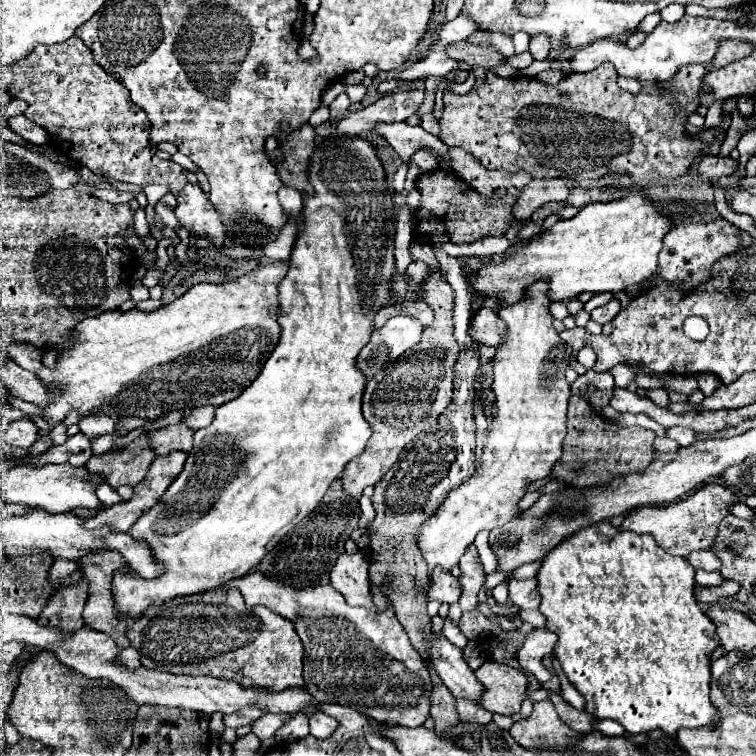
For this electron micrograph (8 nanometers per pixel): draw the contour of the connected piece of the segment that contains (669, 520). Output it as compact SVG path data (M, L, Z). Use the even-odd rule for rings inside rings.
M707 483L701 489L697 489L693 495L677 503L671 503L665 507L643 507L643 509L631 511L625 517L621 529L629 529L635 533L649 533L667 553L687 557L691 551L713 549L715 537L719 531L719 521L723 521L723 517L727 517L731 513L731 507L739 501L741 497L733 489L721 483Z

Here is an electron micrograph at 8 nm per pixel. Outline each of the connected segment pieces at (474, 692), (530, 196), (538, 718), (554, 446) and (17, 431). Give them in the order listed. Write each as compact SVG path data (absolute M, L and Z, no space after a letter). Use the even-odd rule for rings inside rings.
M431 633L431 649L427 661L435 665L435 671L439 673L441 681L453 697L465 697L471 701L477 701L481 697L483 685L475 679L473 671L465 663L461 649L457 649L443 635Z
M561 177L553 179L533 179L527 183L513 207L513 217L515 219L529 219L535 209L549 201L565 201L571 193L569 181Z
M549 699L537 701L533 705L531 717L513 723L509 733L519 745L537 753L549 749L565 753L583 737L557 717L557 711Z
M535 281L515 305L501 305L499 309L509 339L495 353L493 391L497 397L497 417L491 421L481 467L467 483L453 489L437 515L421 527L419 547L429 571L437 565L449 571L457 565L459 557L479 531L491 531L511 521L519 513L517 503L527 493L529 483L539 479L539 471L551 471L553 463L561 457L561 441L565 437L567 421L565 413L571 397L565 379L571 347L553 329L549 305L547 281Z
M17 419L11 421L7 431L3 433L3 439L7 445L27 449L35 439L37 439L37 425L31 419Z

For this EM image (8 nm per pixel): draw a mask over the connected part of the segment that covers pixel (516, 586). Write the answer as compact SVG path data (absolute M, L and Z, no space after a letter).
M525 579L525 581L509 581L509 599L511 603L519 609L537 609L539 607L539 593L537 593L537 583L535 579Z

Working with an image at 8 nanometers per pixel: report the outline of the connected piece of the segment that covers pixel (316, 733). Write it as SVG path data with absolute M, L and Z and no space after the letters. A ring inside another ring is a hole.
M315 711L313 715L309 715L309 727L311 727L311 735L317 739L327 739L335 729L337 729L337 721L321 711Z

